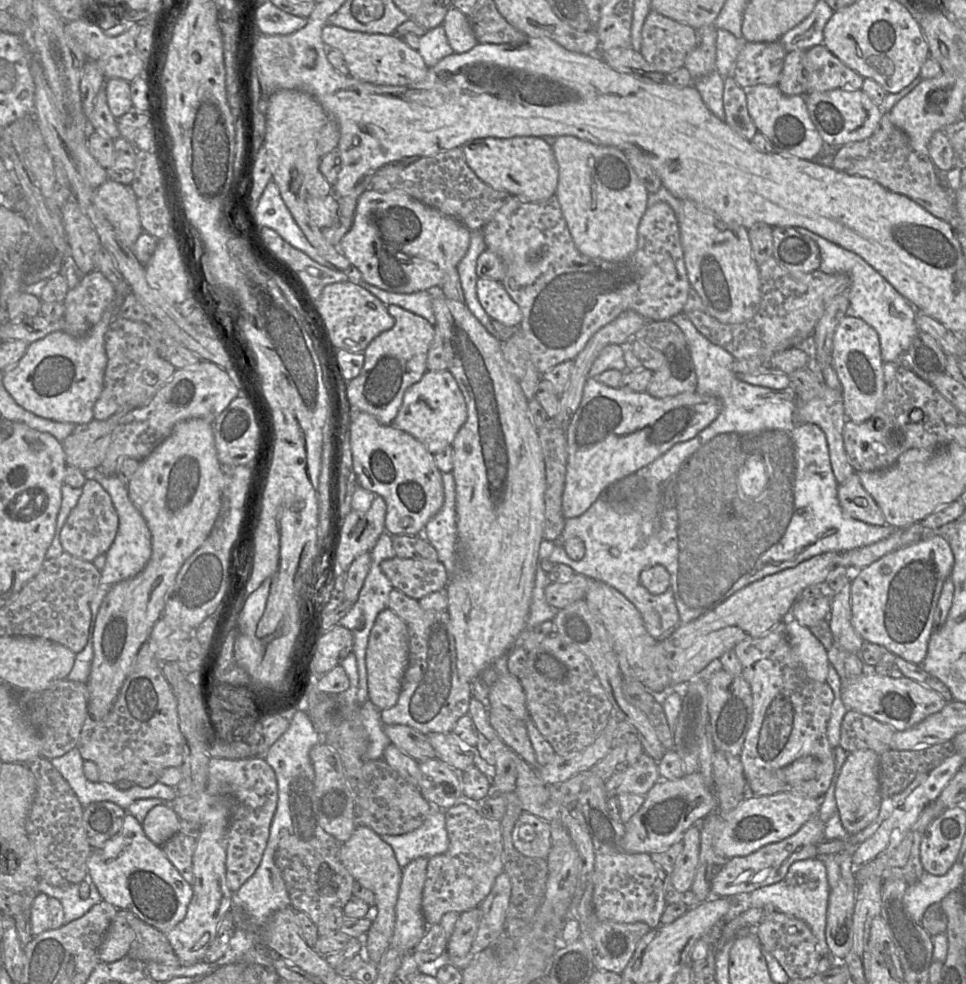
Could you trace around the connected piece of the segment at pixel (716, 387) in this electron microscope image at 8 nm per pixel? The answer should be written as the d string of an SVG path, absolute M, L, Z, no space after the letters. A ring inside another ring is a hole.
M679 313L670 318L683 332L697 376L696 392L701 395L715 397L721 404L717 418L695 437L675 444L671 449L658 457L653 463L638 470L636 474L644 481L643 496L634 503L609 503L601 496L583 514L575 518L566 519L560 537L554 541L555 549L548 559L555 564L566 564L575 573L584 575L591 580L606 583L622 593L633 605L643 606L652 597L651 593L640 583L640 574L643 570L656 565L664 566L670 574L670 588L679 614L679 625L687 624L706 612L723 603L730 596L742 588L785 569L792 568L801 562L826 552L847 552L864 546L874 544L889 537L893 528L890 526L874 526L848 517L841 509L838 498L838 483L831 467L826 435L815 424L797 424L795 422L796 393L792 386L782 390L774 390L761 386L754 386L743 382L733 372L732 363L735 358L725 349L711 343L693 325L690 319ZM577 537L585 545L585 555L581 560L572 560L565 552L563 544L570 538Z

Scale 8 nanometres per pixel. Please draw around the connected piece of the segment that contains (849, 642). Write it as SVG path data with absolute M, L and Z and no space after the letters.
M850 578L841 591L835 593L830 600L831 610L828 622L835 645L850 653L859 654L865 641L855 631L851 620Z

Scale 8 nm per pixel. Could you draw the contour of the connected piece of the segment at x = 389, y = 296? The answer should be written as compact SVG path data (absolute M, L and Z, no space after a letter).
M350 272L345 273L350 282L365 288L387 306L400 306L405 310L425 318L433 326L437 323L432 307L432 294L429 291L424 290L408 294L388 292L366 283L363 279L354 279Z

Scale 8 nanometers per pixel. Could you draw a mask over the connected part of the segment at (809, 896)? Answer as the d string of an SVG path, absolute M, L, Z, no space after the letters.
M819 859L801 860L793 863L789 867L785 878L778 883L758 888L749 894L745 893L737 894L732 897L723 897L729 898L730 900L730 909L723 919L725 923L730 922L751 907L765 909L767 912L780 911L785 914L792 915L800 920L803 920L810 927L812 934L816 939L817 951L823 958L828 958L830 952L825 939L825 928L827 923L829 896L830 888L825 864Z

